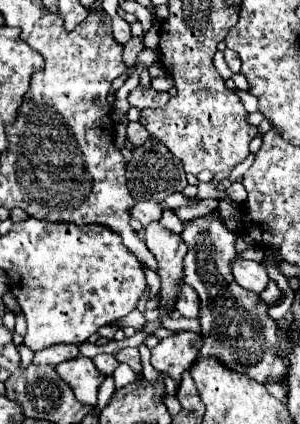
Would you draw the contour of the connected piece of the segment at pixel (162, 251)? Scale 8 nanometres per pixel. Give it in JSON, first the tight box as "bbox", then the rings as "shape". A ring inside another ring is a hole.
{"bbox":[145,222,187,312],"shape":[[[151,222],[145,228],[145,242],[157,260],[155,272],[161,278],[159,308],[173,312],[177,290],[183,280],[183,258],[185,258],[187,246],[183,244],[179,234],[167,232],[159,222]]]}

